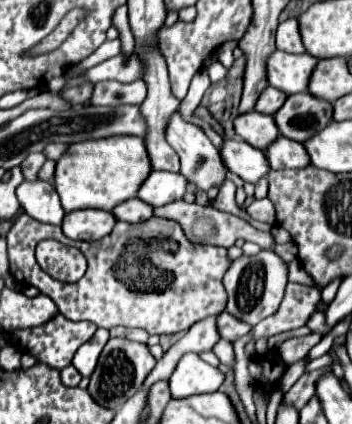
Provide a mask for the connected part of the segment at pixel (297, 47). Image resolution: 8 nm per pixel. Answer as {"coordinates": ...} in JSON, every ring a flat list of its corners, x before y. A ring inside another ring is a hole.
{"coordinates":[[289,18,279,24,277,28,277,50,289,52,289,54,305,54,305,46,301,40,299,24,295,18]]}

